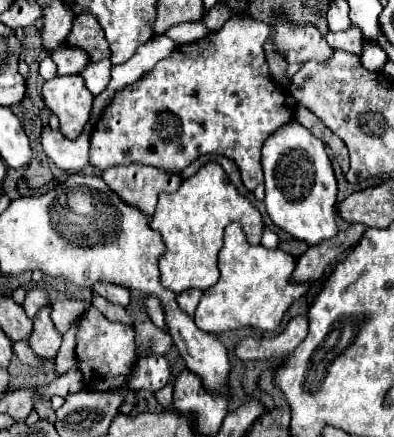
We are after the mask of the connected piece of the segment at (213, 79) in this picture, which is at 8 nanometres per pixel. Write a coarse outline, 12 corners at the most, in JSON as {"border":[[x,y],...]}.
{"border":[[231,17],[117,91],[97,169],[181,173],[231,159],[253,191],[261,145],[295,117],[269,27]]}

